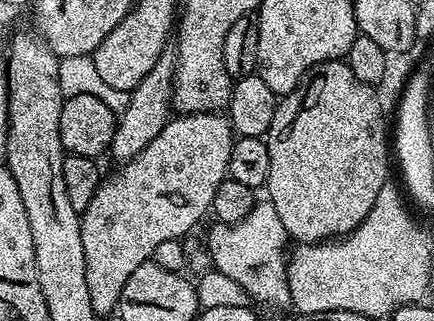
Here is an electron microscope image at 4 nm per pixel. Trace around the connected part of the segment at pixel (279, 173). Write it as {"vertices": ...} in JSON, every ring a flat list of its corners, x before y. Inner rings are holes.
{"vertices":[[339,59,314,66,305,74,299,86,279,101,274,110,274,122,270,122,266,137,270,150,266,193,293,241,317,244,345,237,366,218,378,190,390,180,390,124,379,100,380,92,371,84,358,82,354,70,350,70,343,59]]}

